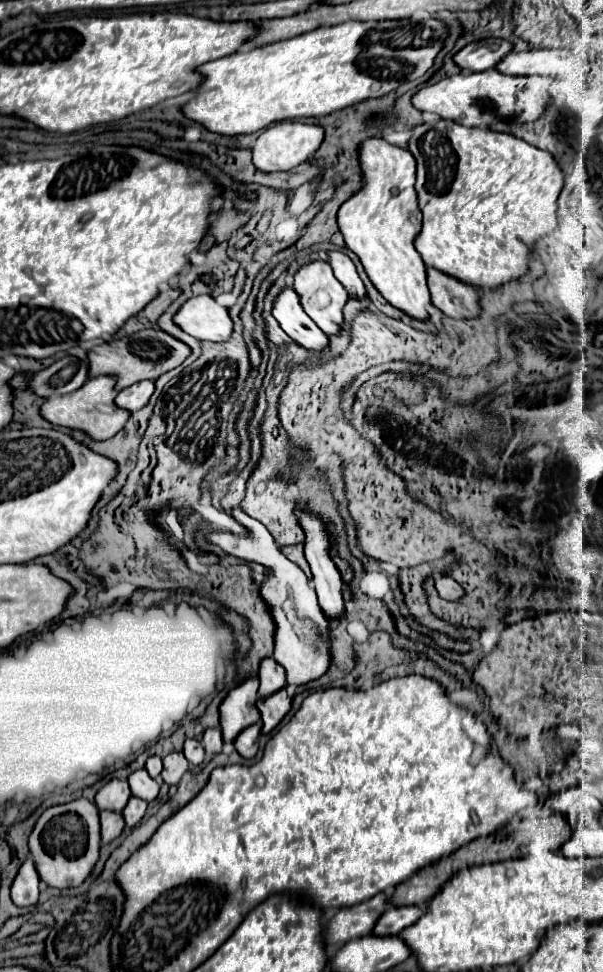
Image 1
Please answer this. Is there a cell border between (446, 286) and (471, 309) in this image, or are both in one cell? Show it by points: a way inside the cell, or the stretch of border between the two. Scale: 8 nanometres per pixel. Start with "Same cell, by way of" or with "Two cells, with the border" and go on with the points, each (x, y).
Same cell, by way of (464, 291)

